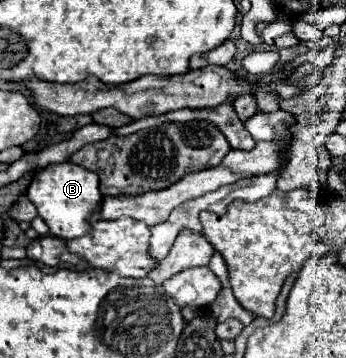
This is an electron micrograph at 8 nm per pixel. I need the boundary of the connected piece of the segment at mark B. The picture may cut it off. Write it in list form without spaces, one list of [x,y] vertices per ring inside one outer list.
[[[61,162],[49,164],[47,168],[35,172],[27,188],[27,198],[35,204],[51,234],[63,240],[71,240],[77,236],[85,236],[85,232],[91,230],[89,218],[93,212],[99,212],[103,194],[99,192],[99,176],[95,172],[85,170],[73,162]]]

